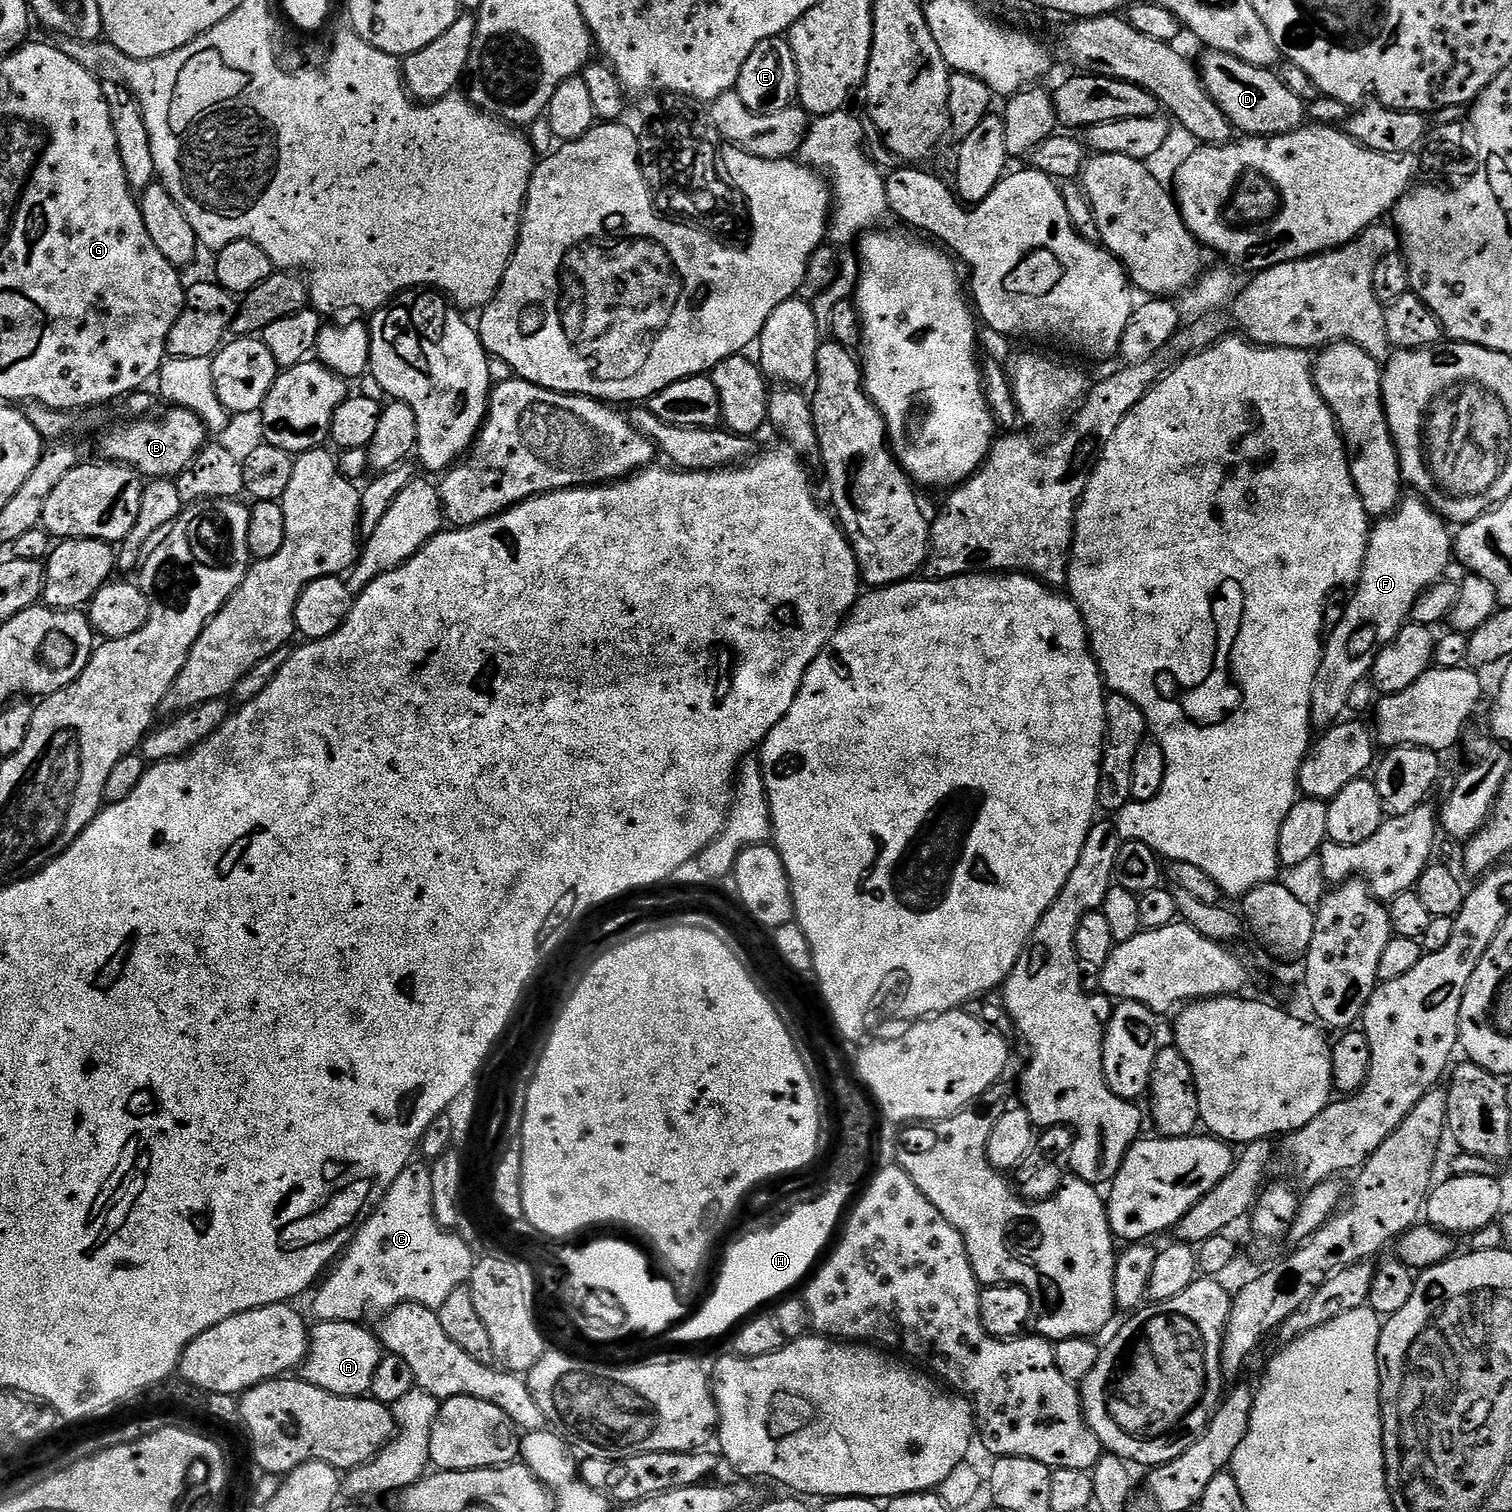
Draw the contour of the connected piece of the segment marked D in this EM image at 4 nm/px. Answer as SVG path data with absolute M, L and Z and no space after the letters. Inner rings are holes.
M1209 51L1202 64L1202 79L1210 98L1226 114L1233 129L1245 137L1281 136L1305 123L1306 104L1283 84L1273 69L1250 66L1230 54Z

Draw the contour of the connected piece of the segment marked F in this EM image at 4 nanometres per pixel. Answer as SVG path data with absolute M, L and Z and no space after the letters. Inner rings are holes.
M1401 499L1396 511L1375 521L1368 538L1364 569L1354 585L1356 593L1349 598L1348 604L1346 600L1338 626L1327 633L1323 641L1318 674L1314 678L1314 690L1310 690L1313 729L1327 730L1343 717L1340 715L1348 712L1350 690L1354 690L1354 686L1358 686L1358 682L1362 682L1371 673L1381 650L1409 623L1417 598L1443 577L1448 562L1453 559L1454 536L1451 531L1448 533L1449 525L1444 517L1439 516L1423 499L1411 499Z

